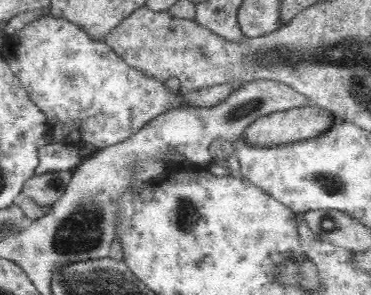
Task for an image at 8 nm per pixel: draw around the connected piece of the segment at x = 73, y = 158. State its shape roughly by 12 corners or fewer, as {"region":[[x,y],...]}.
{"region":[[41,144],[35,175],[73,171],[84,159],[75,145]]}

